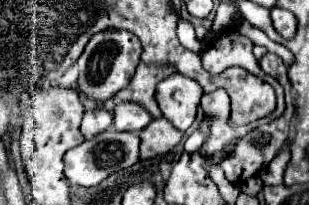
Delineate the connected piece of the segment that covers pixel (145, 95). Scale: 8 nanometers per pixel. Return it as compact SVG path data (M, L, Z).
M139 63L137 73L133 75L131 83L117 93L117 99L119 101L139 103L139 105L143 105L149 111L149 115L153 119L159 119L161 111L159 111L157 101L153 97L155 95L155 85L161 79L169 77L171 73L175 73L175 69L155 69L155 65L143 65L143 63Z

